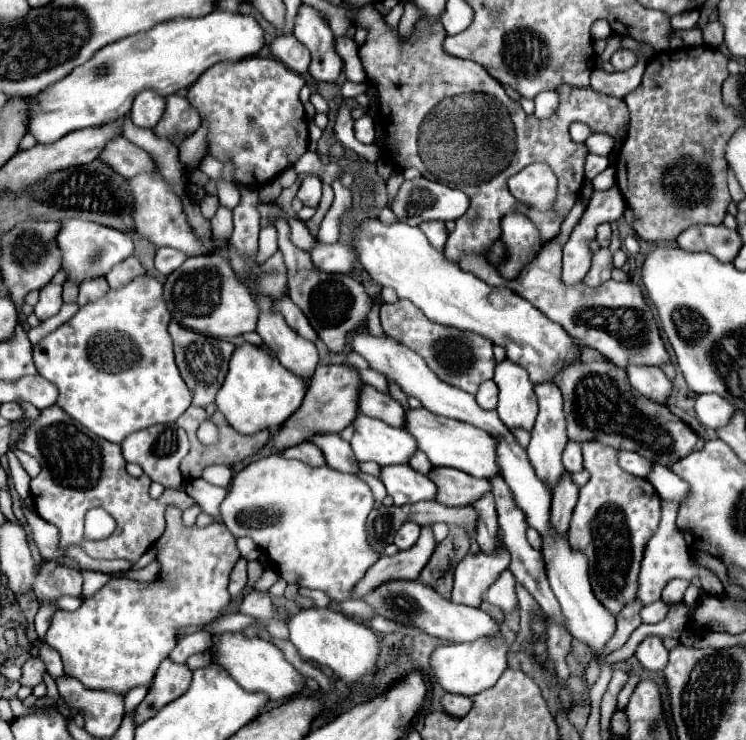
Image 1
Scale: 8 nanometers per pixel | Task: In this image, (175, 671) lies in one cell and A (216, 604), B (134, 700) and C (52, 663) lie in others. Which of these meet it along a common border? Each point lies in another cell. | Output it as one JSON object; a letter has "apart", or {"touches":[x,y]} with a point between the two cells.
{"A":{"touches":[156,670]},"B":{"touches":[142,700]},"C":"apart"}

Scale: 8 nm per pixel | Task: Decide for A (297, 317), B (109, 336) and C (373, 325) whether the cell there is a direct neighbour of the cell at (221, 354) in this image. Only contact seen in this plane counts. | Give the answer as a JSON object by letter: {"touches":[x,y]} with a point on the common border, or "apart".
{"A":"apart","B":{"touches":[176,364]},"C":"apart"}

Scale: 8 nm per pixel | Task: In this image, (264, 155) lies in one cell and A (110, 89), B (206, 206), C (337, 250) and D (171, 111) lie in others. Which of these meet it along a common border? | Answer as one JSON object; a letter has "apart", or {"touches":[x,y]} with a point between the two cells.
{"A":{"touches":[219,63]},"B":"apart","C":"apart","D":{"touches":[194,107]}}

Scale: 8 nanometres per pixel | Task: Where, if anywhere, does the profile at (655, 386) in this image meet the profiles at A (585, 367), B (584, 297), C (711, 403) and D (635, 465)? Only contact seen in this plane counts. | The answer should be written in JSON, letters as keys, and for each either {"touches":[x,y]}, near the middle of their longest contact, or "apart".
{"A":{"touches":[639,392]},"B":{"touches":[643,365]},"C":"apart","D":"apart"}

